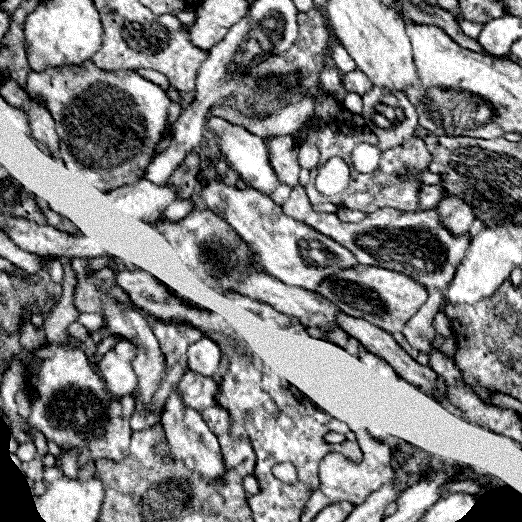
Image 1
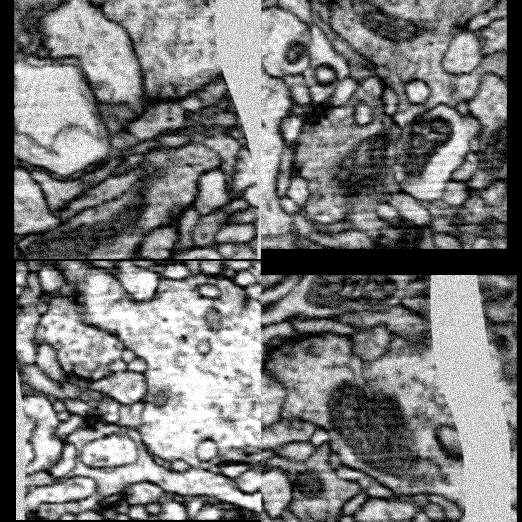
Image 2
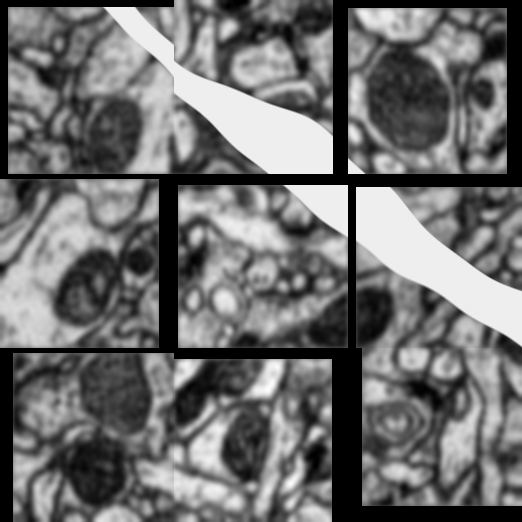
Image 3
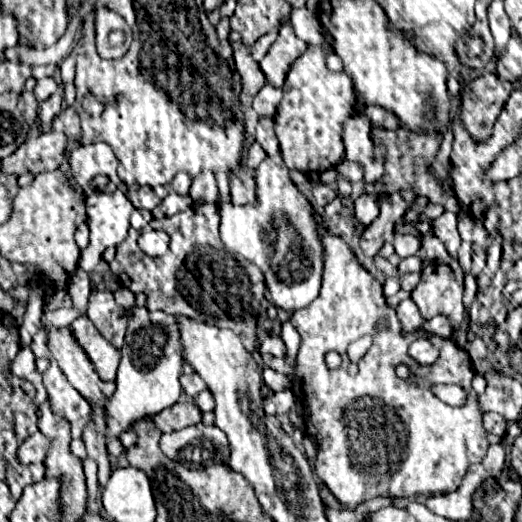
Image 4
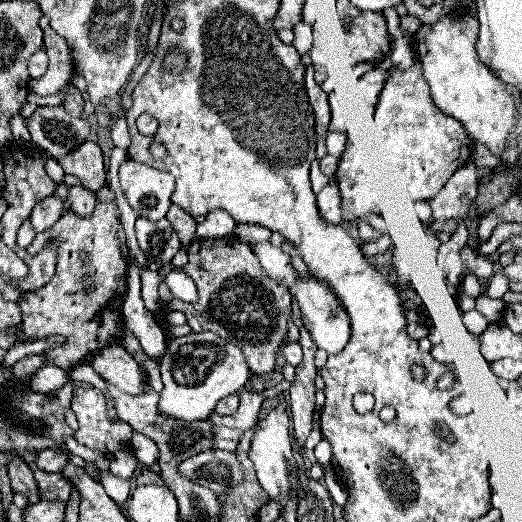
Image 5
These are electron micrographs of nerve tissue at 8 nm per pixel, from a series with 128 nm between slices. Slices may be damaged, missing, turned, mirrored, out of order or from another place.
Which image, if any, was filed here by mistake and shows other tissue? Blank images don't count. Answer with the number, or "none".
none

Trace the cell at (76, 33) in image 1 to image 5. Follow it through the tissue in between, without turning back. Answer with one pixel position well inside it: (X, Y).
(493, 114)

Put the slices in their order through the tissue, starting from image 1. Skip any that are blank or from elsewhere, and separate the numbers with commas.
1, 3, 2, 5, 4

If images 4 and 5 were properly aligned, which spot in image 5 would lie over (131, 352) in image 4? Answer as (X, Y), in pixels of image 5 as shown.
(167, 371)

